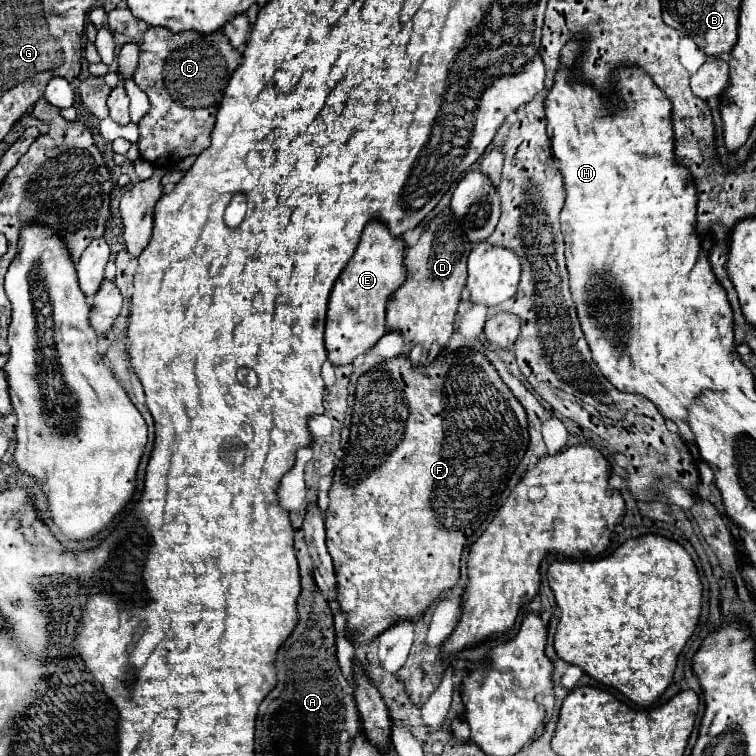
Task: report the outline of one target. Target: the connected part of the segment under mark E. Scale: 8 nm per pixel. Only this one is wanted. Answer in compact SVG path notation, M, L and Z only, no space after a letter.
M373 219L365 225L361 241L349 259L347 267L337 277L329 295L327 325L325 325L325 347L333 365L347 365L357 355L365 353L385 335L385 307L391 291L403 285L407 279L405 267L407 243L403 237L391 235L389 227Z

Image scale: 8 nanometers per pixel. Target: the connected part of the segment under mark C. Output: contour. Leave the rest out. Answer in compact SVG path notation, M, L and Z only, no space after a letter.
M149 27L139 39L139 47L141 57L133 81L147 93L151 109L139 121L141 137L137 145L143 159L155 167L173 169L177 161L199 155L209 147L217 107L231 73L241 63L241 53L225 39L223 31L213 31L213 35L183 31L177 35L165 27Z

